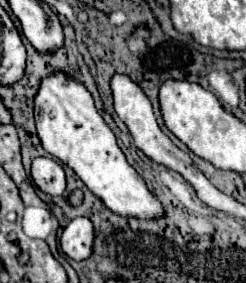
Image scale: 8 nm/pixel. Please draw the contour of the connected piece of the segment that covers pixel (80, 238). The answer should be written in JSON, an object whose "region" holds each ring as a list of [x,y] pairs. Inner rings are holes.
{"region":[[[88,226],[88,232],[62,232],[62,236],[60,236],[60,248],[72,260],[86,260],[92,254],[92,244],[94,244],[92,226]]]}

